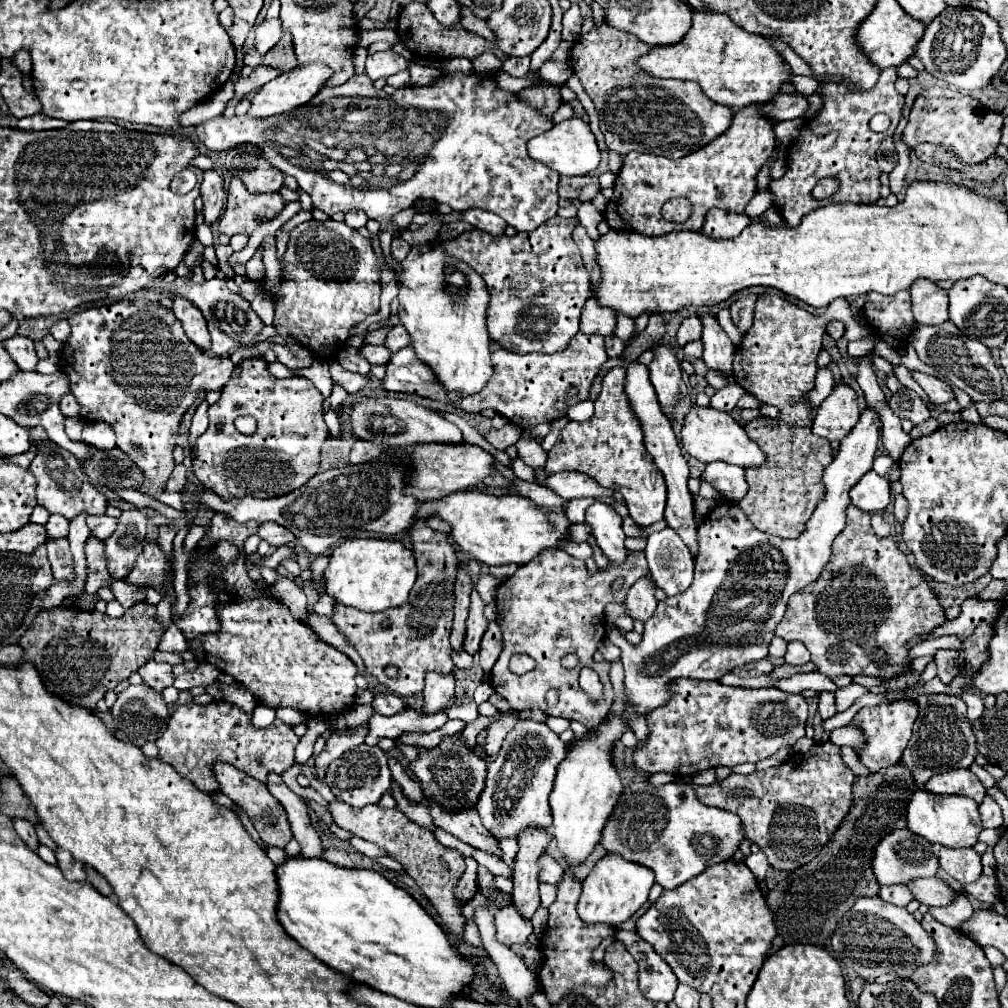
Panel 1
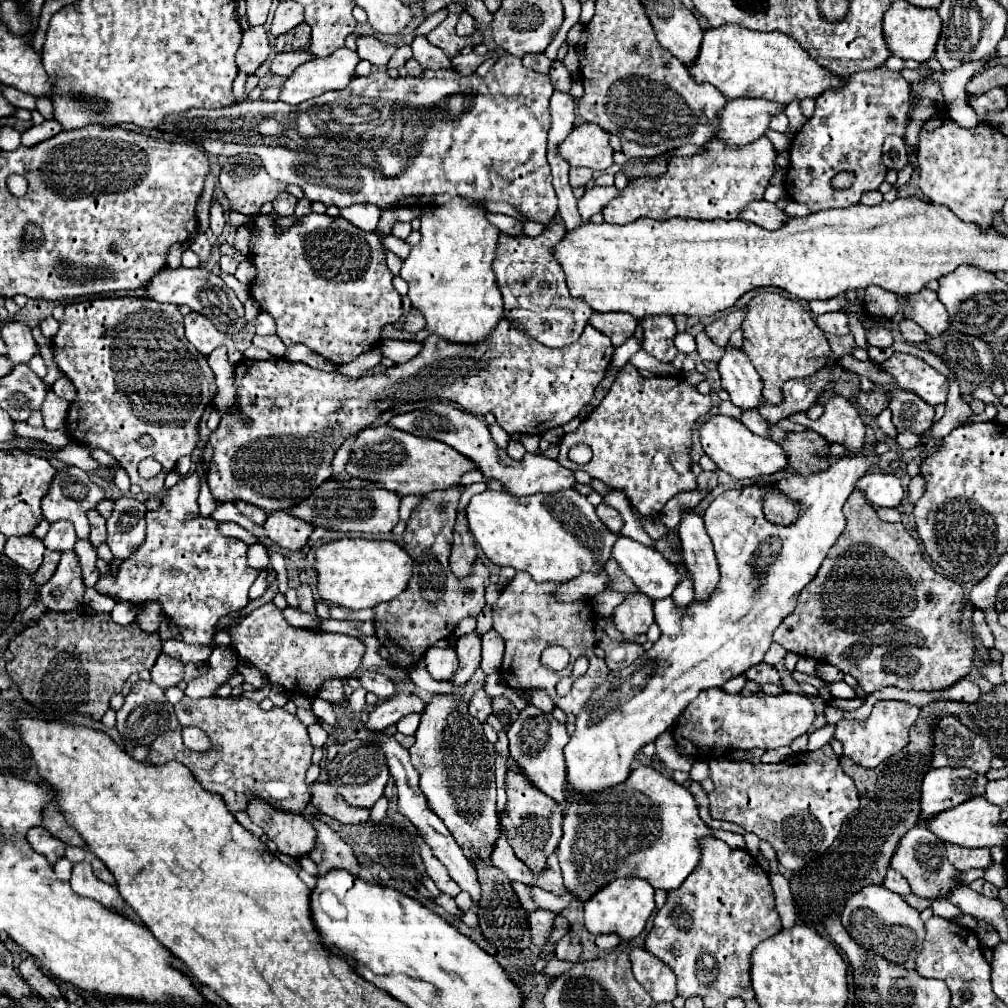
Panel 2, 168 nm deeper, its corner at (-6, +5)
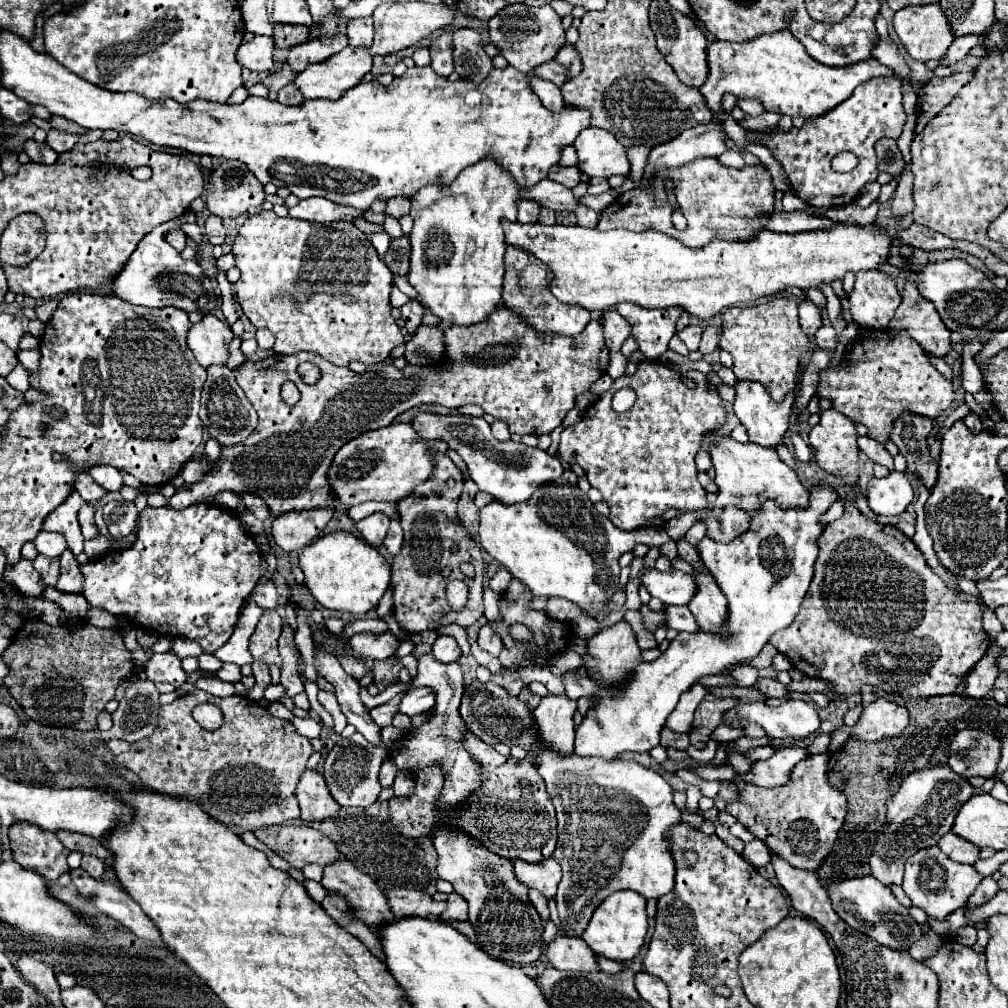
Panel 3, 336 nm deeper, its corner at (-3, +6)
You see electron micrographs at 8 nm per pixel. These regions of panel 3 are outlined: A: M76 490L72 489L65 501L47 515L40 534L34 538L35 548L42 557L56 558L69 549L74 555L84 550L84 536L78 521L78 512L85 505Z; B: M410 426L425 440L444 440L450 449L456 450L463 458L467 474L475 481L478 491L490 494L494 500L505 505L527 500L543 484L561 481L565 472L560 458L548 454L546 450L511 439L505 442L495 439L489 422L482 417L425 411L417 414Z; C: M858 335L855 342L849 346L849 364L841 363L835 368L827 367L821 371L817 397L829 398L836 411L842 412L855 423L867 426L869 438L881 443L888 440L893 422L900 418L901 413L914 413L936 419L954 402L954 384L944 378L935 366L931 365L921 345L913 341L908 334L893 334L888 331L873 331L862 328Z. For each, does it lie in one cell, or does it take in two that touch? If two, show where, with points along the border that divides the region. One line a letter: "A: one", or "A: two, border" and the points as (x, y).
A: two, border (42, 530), (59, 532), (65, 539), (68, 548)
B: one
C: one

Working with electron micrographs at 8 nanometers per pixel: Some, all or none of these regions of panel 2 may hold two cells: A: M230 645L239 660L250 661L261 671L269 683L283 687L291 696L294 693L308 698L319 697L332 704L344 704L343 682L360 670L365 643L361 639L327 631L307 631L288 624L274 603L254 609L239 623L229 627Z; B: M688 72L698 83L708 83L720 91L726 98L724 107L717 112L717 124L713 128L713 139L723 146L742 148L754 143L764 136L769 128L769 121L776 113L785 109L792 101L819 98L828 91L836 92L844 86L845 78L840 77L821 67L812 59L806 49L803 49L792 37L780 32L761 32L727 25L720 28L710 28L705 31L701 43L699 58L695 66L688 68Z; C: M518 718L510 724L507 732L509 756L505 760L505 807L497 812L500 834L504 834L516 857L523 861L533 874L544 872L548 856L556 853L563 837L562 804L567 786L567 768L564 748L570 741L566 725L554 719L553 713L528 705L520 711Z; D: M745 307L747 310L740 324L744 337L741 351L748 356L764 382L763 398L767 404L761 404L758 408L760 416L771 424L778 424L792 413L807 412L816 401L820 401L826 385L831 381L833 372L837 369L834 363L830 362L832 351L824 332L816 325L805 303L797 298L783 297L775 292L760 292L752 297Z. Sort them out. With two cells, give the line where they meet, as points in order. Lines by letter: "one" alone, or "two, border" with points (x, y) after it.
A: two, border (343, 681), (336, 677), (329, 678), (317, 690), (317, 696)
B: two, border (727, 100), (736, 97), (761, 97), (767, 101), (773, 101), (784, 106)
C: two, border (509, 756), (536, 786), (561, 805)
D: two, border (830, 362), (807, 377), (789, 379), (782, 386), (782, 401), (779, 404), (767, 404)

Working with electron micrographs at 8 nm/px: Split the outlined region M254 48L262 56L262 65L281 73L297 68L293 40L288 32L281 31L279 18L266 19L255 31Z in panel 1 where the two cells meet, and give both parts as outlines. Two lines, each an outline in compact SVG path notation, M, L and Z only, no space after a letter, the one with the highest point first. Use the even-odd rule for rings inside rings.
M279 18L266 19L256 28L254 48L260 56L264 57L278 41L281 40L281 21Z
M288 32L281 33L281 40L265 54L261 64L279 70L281 73L290 72L290 70L297 68L293 40Z

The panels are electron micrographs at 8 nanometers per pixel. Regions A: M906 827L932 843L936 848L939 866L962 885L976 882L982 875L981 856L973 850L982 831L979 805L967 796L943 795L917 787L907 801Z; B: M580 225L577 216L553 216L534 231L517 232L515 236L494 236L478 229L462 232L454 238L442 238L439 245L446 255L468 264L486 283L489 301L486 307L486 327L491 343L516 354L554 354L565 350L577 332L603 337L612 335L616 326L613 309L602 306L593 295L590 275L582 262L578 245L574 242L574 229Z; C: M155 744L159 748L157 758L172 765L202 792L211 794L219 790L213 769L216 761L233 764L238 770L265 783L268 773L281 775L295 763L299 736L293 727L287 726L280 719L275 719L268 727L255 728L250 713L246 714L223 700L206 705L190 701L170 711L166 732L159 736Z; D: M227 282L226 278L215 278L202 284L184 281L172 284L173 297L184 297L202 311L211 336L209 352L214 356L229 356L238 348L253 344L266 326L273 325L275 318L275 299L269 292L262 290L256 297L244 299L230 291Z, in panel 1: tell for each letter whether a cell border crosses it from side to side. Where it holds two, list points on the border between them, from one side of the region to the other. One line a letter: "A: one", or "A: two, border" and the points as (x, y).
A: two, border (938, 847), (955, 847), (971, 847)
B: two, border (592, 295), (583, 303), (578, 323), (579, 331)
C: one
D: two, border (250, 298), (251, 308), (265, 326)

